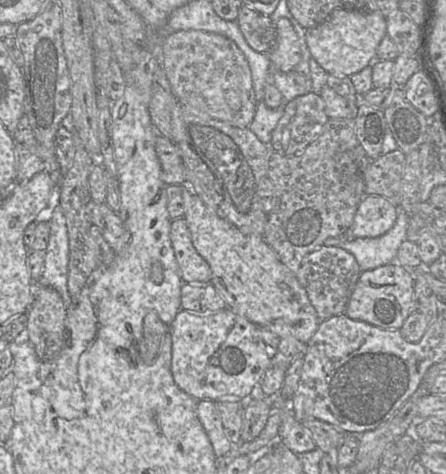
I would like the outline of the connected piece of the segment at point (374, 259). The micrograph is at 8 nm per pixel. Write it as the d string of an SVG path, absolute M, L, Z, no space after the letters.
M399 212L393 227L378 237L349 238L340 246L351 253L361 271L371 270L395 261L398 249L407 239L408 215Z

